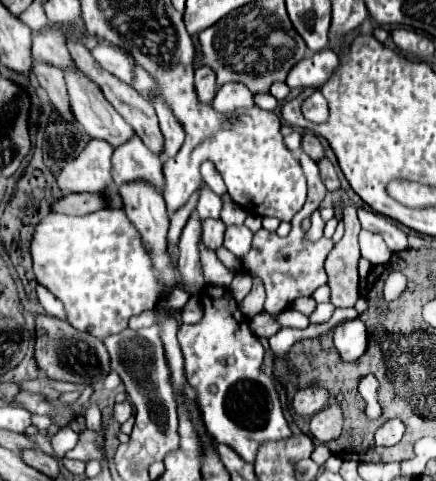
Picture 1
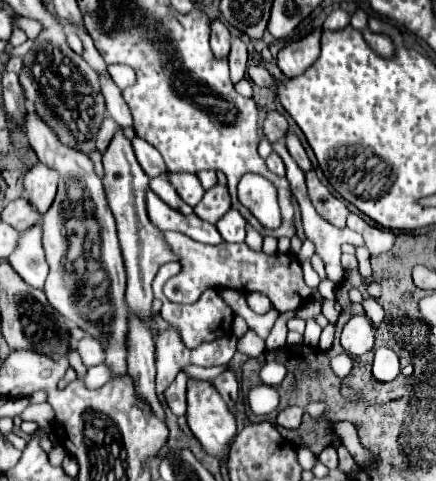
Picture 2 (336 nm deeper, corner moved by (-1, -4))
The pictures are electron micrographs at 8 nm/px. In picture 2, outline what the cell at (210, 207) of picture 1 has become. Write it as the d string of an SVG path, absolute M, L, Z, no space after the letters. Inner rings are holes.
M169 173L169 181L175 187L175 191L179 193L179 197L191 207L195 207L205 193L197 175L193 175L193 173Z

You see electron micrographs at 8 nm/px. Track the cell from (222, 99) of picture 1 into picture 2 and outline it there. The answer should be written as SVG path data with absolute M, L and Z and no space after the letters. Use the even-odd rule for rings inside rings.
M239 37L231 41L231 51L227 59L229 59L229 69L231 69L231 81L233 83L241 81L247 73L247 47Z

